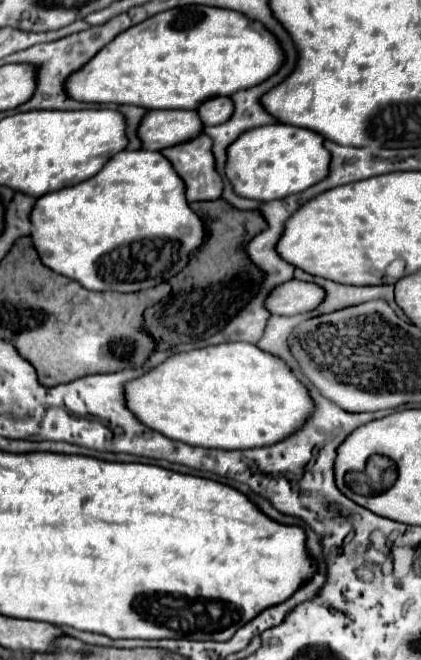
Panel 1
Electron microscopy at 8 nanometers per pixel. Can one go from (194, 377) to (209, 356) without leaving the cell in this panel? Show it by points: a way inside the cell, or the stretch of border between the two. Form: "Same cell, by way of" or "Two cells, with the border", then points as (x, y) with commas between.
Same cell, by way of (205, 368)

